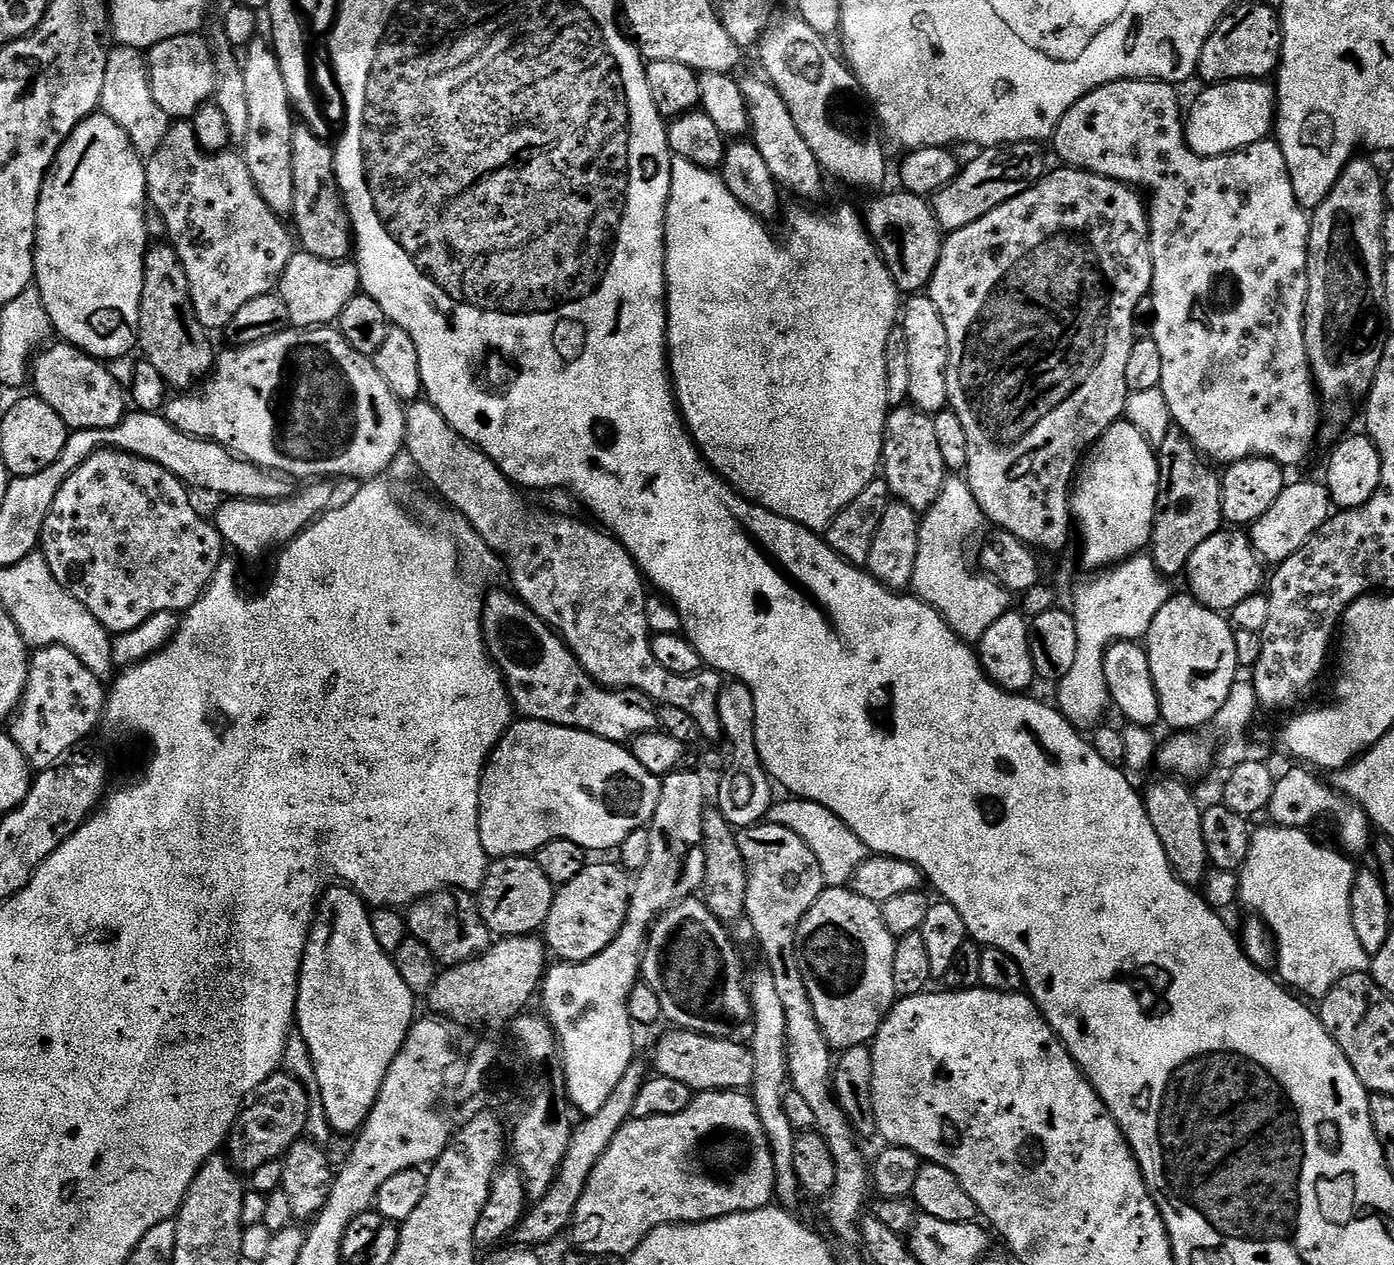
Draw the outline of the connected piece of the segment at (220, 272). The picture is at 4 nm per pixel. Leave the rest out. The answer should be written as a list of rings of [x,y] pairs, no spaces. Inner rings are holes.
[[[176,122],[169,127],[168,137],[162,146],[158,146],[156,153],[146,160],[151,207],[156,207],[157,214],[164,219],[164,228],[168,231],[167,243],[178,254],[186,270],[186,282],[190,282],[190,298],[198,314],[198,322],[209,330],[227,329],[230,318],[234,318],[246,302],[273,291],[294,254],[294,236],[289,225],[287,228],[281,216],[270,210],[266,198],[262,198],[258,186],[254,186],[254,178],[250,178],[243,155],[235,151],[202,152],[194,138],[191,123]]]

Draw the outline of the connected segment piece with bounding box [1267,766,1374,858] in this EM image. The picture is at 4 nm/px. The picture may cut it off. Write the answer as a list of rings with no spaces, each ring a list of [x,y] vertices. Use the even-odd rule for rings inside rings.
[[[1296,766],[1283,777],[1277,779],[1274,786],[1274,794],[1268,803],[1267,815],[1272,816],[1271,823],[1282,828],[1303,828],[1307,829],[1308,824],[1315,820],[1329,820],[1336,827],[1336,836],[1340,839],[1339,847],[1349,857],[1357,858],[1373,843],[1374,829],[1368,819],[1368,815],[1358,805],[1352,803],[1339,792],[1334,792],[1330,786],[1324,785],[1314,776],[1307,767]]]

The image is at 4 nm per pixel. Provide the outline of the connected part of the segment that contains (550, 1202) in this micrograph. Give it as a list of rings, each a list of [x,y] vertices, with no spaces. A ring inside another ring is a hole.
[[[640,1058],[633,1059],[626,1074],[622,1074],[622,1082],[618,1082],[618,1086],[614,1086],[614,1094],[610,1094],[610,1098],[606,1098],[606,1106],[602,1106],[602,1110],[598,1110],[598,1114],[579,1121],[581,1124],[573,1130],[572,1137],[568,1140],[564,1161],[559,1161],[556,1179],[553,1180],[546,1195],[539,1197],[531,1205],[530,1211],[520,1221],[520,1227],[514,1233],[515,1239],[520,1239],[517,1241],[521,1245],[544,1244],[547,1240],[554,1239],[563,1228],[565,1231],[571,1225],[572,1215],[576,1213],[576,1207],[582,1198],[582,1190],[586,1190],[586,1182],[590,1178],[594,1166],[600,1161],[602,1154],[606,1154],[614,1134],[618,1134],[618,1130],[622,1130],[624,1123],[632,1119],[638,1090],[650,1076],[649,1065],[645,1061],[644,1064]]]

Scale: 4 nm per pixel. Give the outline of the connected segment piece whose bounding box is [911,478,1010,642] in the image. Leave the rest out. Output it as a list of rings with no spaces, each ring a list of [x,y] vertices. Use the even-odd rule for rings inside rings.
[[[948,478],[944,482],[944,492],[940,495],[940,501],[936,503],[934,509],[936,520],[921,519],[920,522],[920,549],[918,558],[914,562],[914,578],[912,579],[911,591],[925,600],[934,610],[938,610],[941,618],[948,623],[966,641],[979,641],[981,636],[998,622],[1010,610],[1010,593],[999,580],[995,578],[984,578],[988,580],[976,580],[972,573],[972,568],[968,565],[968,552],[964,547],[968,544],[968,539],[979,530],[985,527],[986,517],[983,510],[978,506],[974,494],[970,490],[967,479]]]

